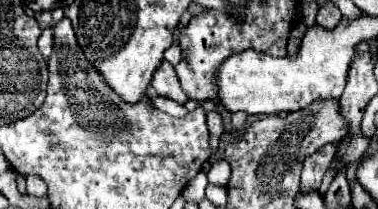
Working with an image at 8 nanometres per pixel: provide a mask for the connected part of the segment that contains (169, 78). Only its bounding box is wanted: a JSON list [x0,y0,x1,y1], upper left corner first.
[152,62,188,104]

